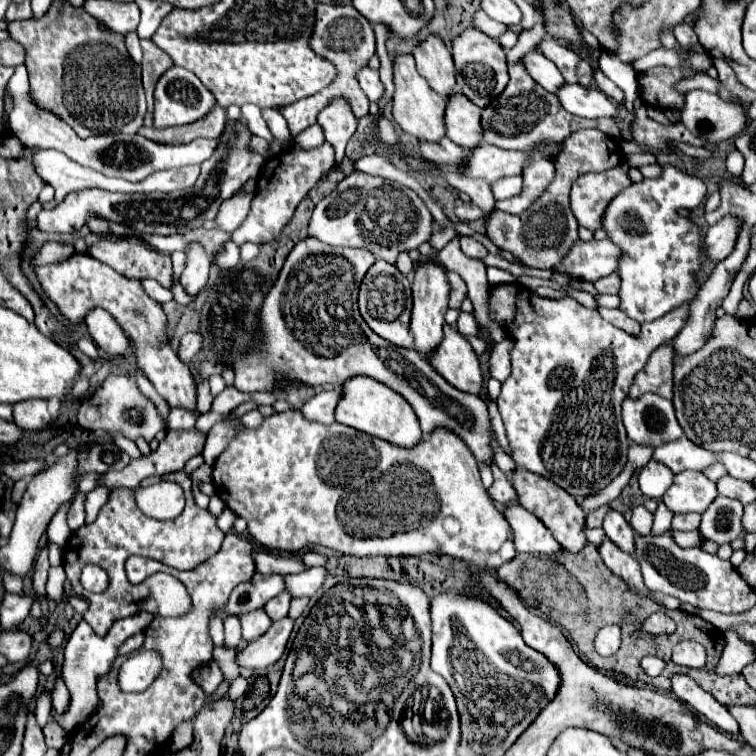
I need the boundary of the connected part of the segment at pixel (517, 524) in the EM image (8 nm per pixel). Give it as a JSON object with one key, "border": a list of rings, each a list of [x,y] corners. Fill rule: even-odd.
{"border":[[[520,503],[506,505],[504,517],[514,531],[514,545],[518,553],[552,555],[560,551],[558,541],[548,533],[548,529],[538,521],[538,517],[532,517],[532,513],[524,511]]]}

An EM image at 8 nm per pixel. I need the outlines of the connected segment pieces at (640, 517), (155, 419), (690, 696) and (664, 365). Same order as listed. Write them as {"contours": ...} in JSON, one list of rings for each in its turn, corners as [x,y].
{"contours":[[[[636,505],[630,519],[630,525],[634,527],[634,531],[648,535],[652,531],[652,523],[654,523],[654,515],[644,505]]],[[[110,375],[102,387],[88,399],[82,403],[80,411],[78,411],[78,423],[88,429],[88,431],[106,431],[110,435],[124,435],[130,441],[136,441],[138,437],[146,439],[148,443],[156,437],[158,431],[164,429],[164,419],[160,415],[160,411],[156,409],[154,401],[148,399],[146,395],[140,393],[138,385],[126,377],[126,375]]],[[[676,673],[672,677],[672,691],[682,703],[696,709],[696,713],[706,717],[712,725],[716,725],[728,733],[738,733],[738,725],[736,725],[734,717],[726,711],[726,707],[722,703],[718,703],[708,691],[704,691],[692,677]]],[[[660,345],[648,359],[642,371],[636,373],[630,387],[630,397],[640,397],[640,393],[652,391],[660,397],[672,399],[672,369],[674,369],[674,347]]]]}

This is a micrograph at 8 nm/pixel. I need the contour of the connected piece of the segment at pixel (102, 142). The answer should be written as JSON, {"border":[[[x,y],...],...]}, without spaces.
{"border":[[[24,65],[14,67],[14,75],[6,85],[6,91],[10,91],[12,97],[12,111],[10,111],[10,129],[14,135],[24,141],[28,147],[34,143],[42,149],[56,149],[64,153],[68,159],[76,161],[78,165],[90,167],[94,171],[100,171],[106,177],[120,177],[128,181],[142,181],[148,175],[152,175],[156,169],[176,169],[186,165],[202,165],[218,147],[218,139],[196,139],[186,145],[164,145],[156,141],[148,141],[142,135],[92,135],[88,139],[80,139],[76,131],[62,121],[62,117],[44,111],[38,107],[36,101],[30,99],[30,83],[28,73]]]}

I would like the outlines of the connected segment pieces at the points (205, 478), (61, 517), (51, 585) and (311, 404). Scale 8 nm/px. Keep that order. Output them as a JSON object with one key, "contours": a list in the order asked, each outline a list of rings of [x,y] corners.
{"contours":[[[[206,463],[200,465],[190,473],[190,479],[194,483],[212,483],[212,465],[206,465]]],[[[70,501],[64,503],[55,515],[52,517],[47,527],[47,539],[62,547],[68,545],[72,531],[67,524],[67,513],[69,511]]],[[[63,565],[51,567],[46,584],[46,592],[49,598],[59,604],[63,597],[63,586],[66,581],[66,574]]],[[[338,389],[316,393],[300,411],[308,421],[330,425],[330,423],[334,423],[334,407],[336,407],[338,399],[340,399]]]]}

